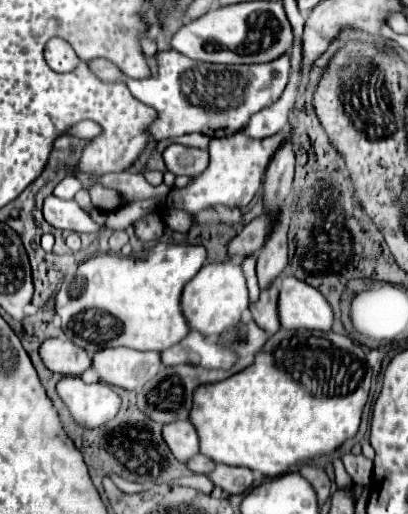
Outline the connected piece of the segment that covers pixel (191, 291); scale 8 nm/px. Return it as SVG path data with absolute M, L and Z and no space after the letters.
M233 261L203 265L201 271L185 285L181 309L189 327L201 331L207 337L217 337L223 331L235 327L241 319L241 313L247 309L247 283L241 265Z

